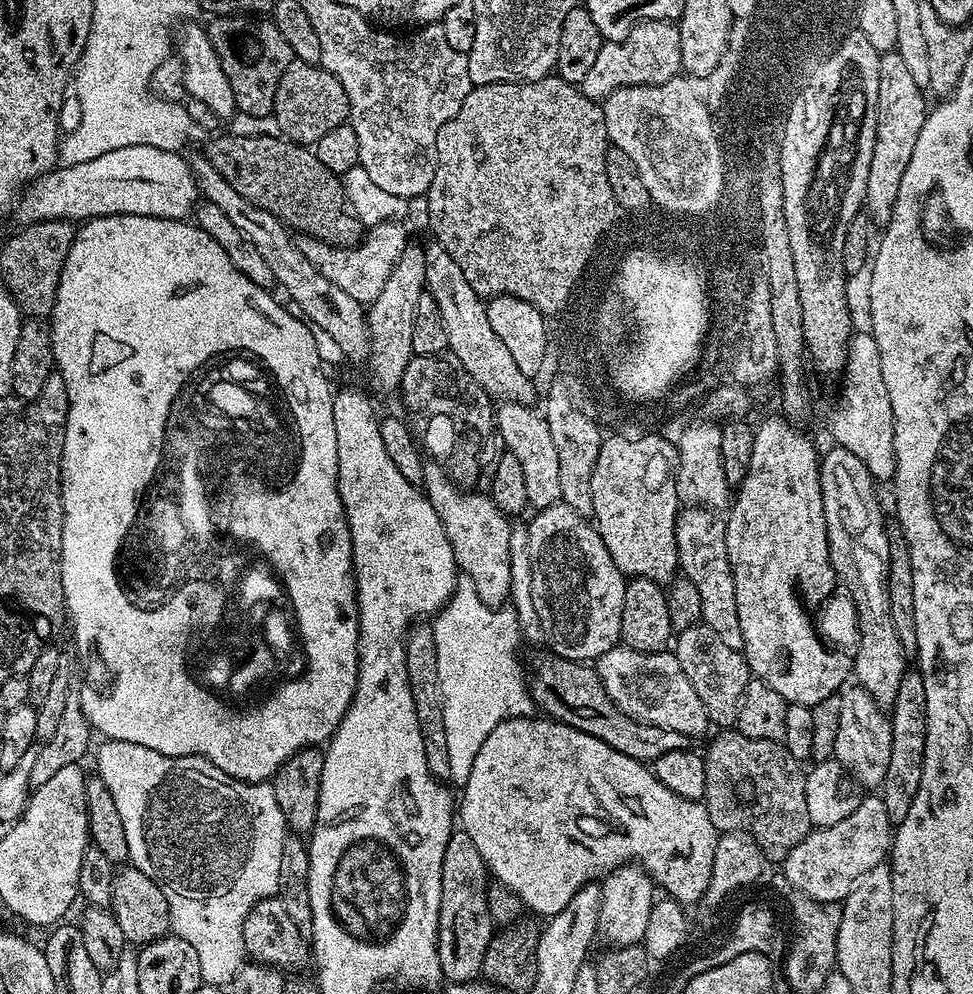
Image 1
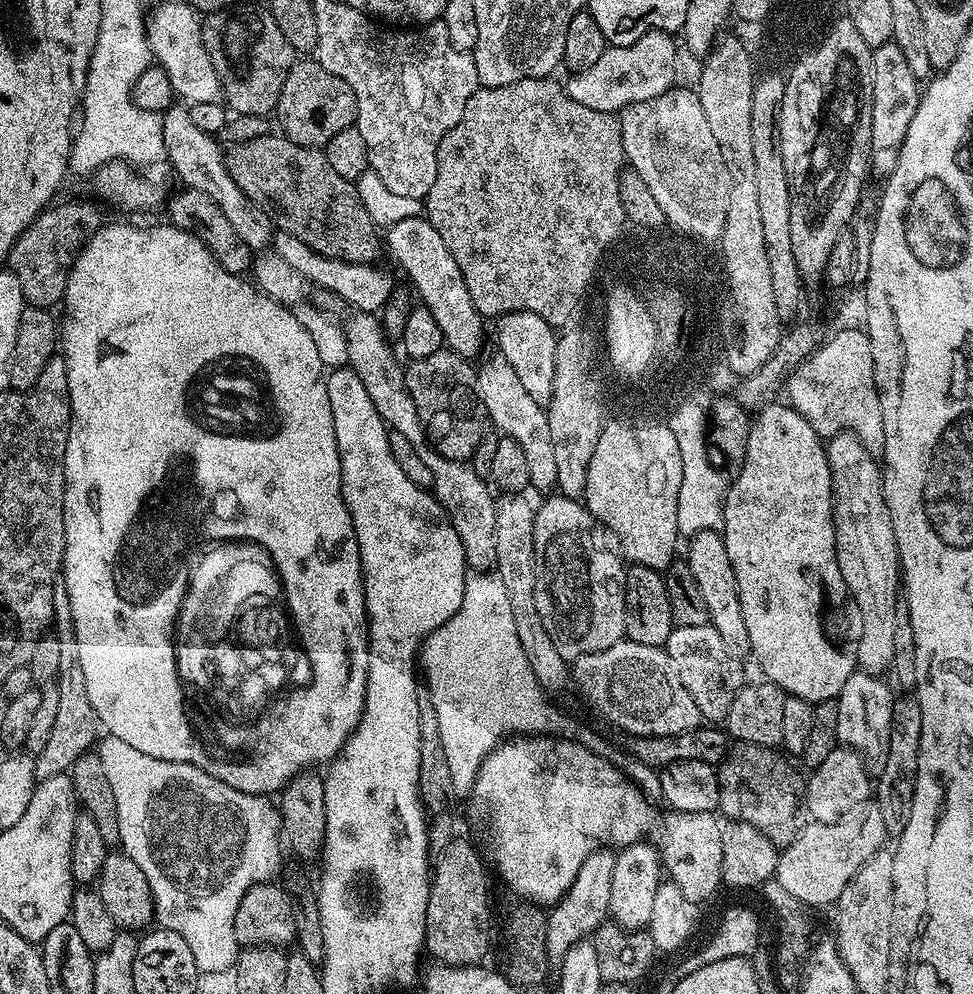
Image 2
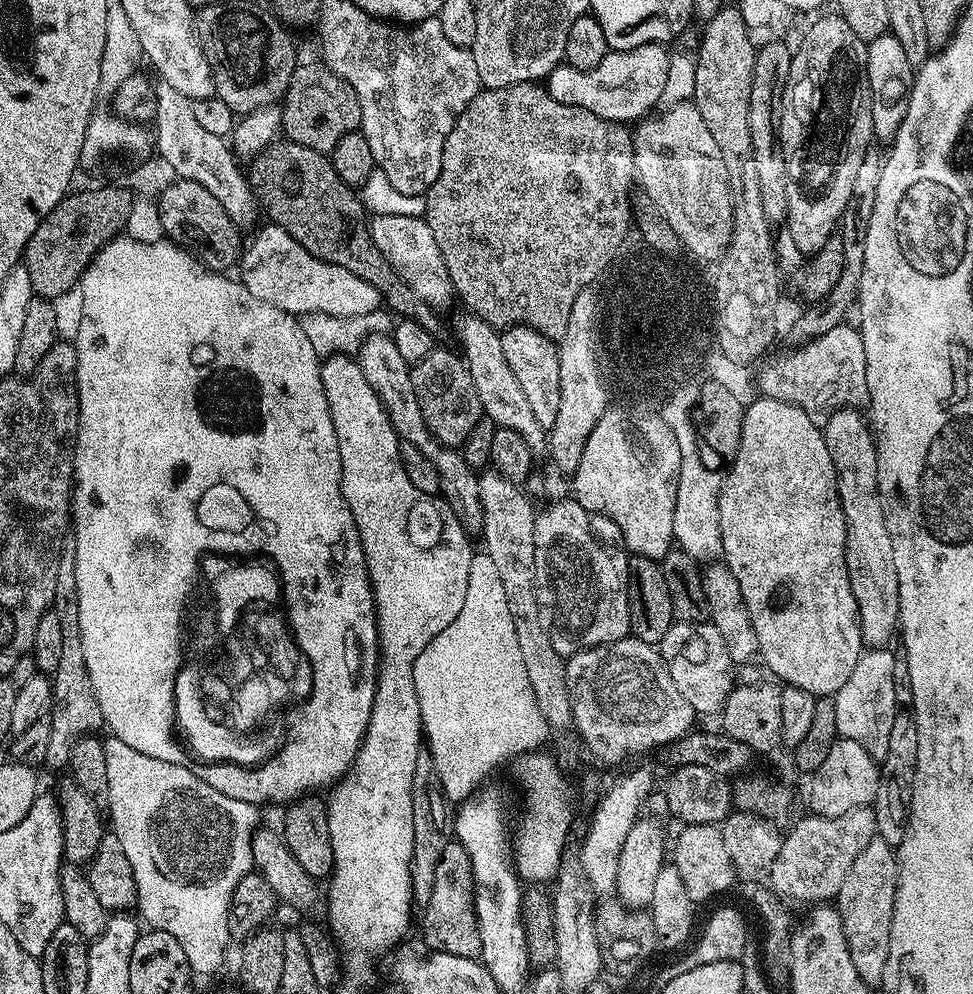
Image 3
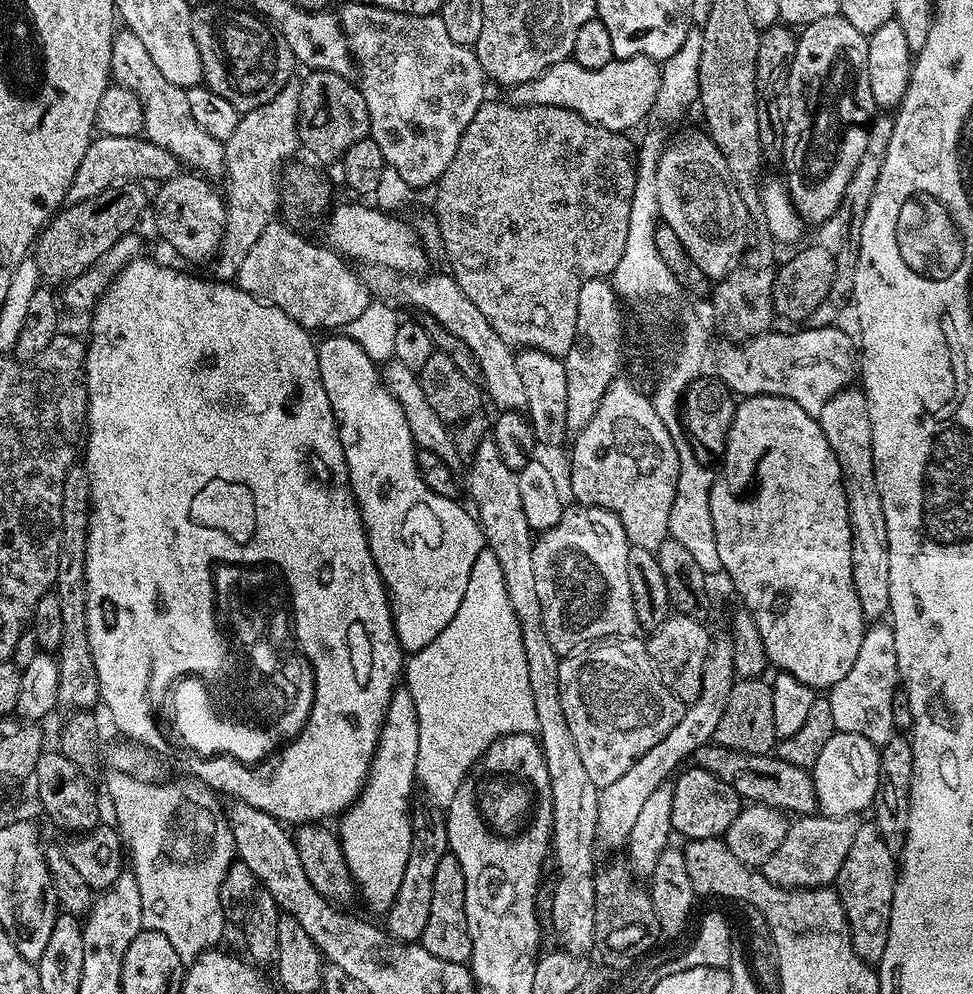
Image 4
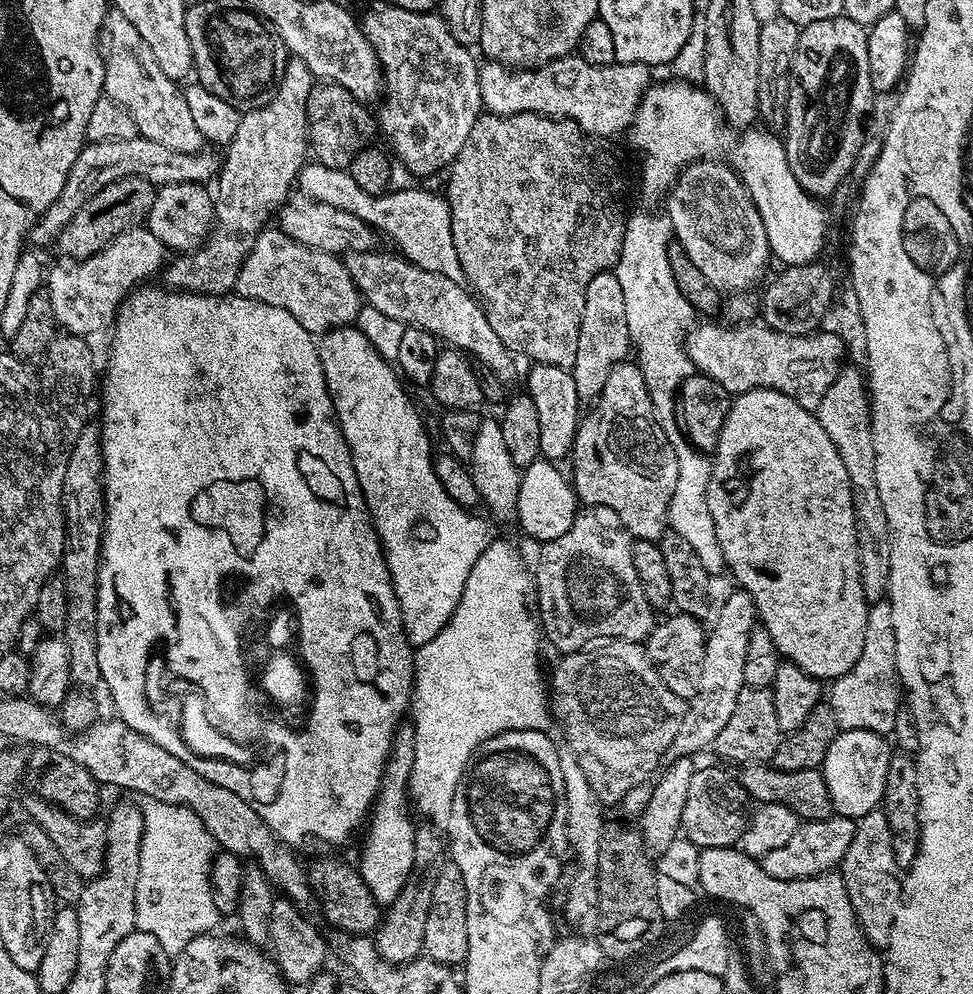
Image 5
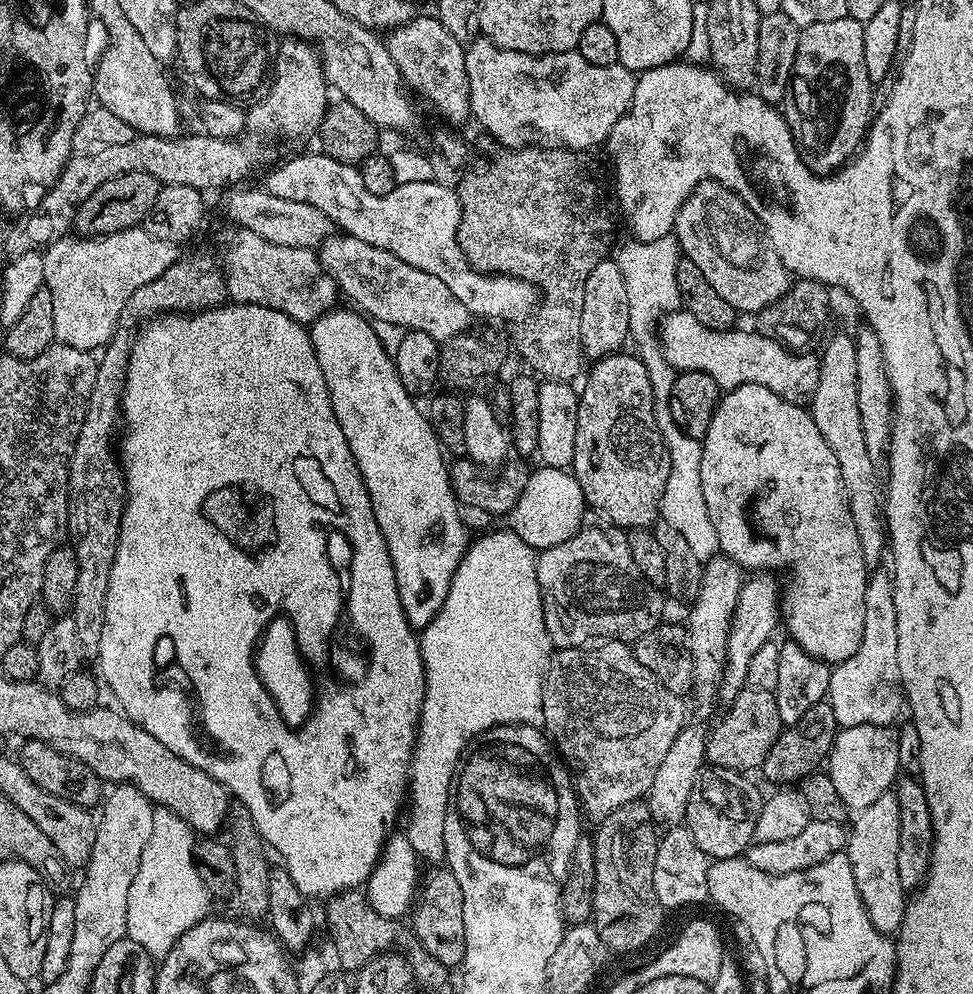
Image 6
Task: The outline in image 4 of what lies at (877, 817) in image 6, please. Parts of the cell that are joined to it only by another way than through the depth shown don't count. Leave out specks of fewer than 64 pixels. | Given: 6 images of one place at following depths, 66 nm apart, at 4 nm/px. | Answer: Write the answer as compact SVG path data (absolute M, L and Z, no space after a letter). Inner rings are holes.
M872 822L861 823L856 829L854 846L850 846L846 862L842 862L842 870L836 876L834 887L846 910L852 945L858 956L873 966L879 965L882 954L886 954L890 910L897 879L897 857L886 846L880 829Z

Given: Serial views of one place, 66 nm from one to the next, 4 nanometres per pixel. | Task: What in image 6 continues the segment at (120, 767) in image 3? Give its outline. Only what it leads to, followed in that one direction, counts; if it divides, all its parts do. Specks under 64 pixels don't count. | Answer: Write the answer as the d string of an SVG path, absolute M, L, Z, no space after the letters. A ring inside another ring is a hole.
M156 808L154 830L150 834L150 842L146 842L146 850L142 850L138 874L134 874L134 886L130 886L126 904L127 939L135 942L139 948L144 949L145 953L153 958L167 956L170 949L178 942L178 938L186 934L186 930L194 927L199 920L209 919L210 897L200 877L196 856L197 847L197 837L185 820L178 818L168 808Z

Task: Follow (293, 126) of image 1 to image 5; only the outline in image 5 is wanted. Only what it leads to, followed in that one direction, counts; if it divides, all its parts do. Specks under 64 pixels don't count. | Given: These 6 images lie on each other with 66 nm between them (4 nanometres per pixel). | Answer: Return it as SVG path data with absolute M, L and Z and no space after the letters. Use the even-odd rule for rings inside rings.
M320 82L313 87L308 99L308 143L315 163L346 170L350 166L350 162L354 162L358 153L375 141L372 139L377 139L378 120L373 113L372 116L368 113L368 108L369 105L365 101L354 98L354 94L350 94L350 90L346 90L337 84Z

